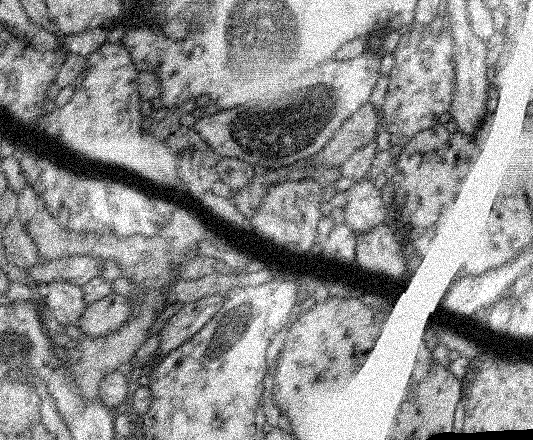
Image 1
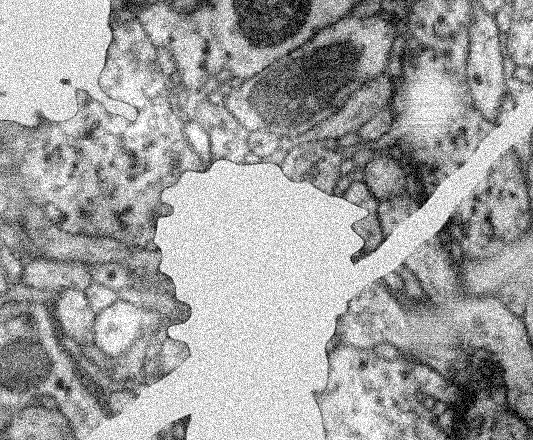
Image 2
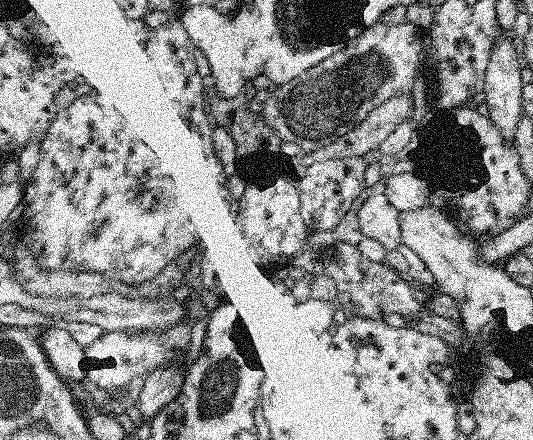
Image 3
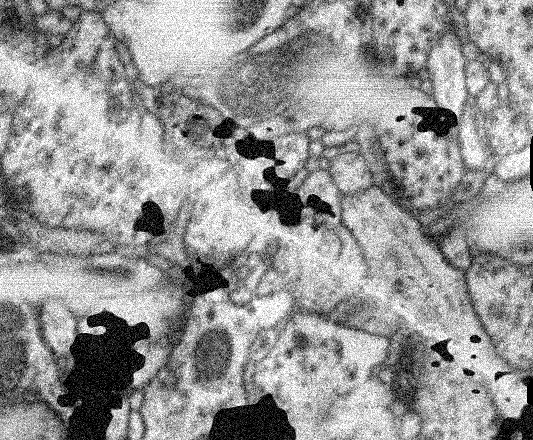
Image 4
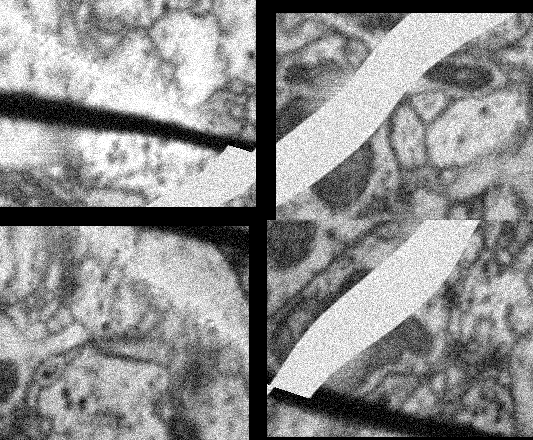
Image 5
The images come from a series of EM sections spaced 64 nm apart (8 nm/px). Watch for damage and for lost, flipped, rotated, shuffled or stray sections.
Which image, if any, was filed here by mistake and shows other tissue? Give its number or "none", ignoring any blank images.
none

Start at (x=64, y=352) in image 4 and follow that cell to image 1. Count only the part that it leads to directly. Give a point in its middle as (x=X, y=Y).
(x=67, y=299)

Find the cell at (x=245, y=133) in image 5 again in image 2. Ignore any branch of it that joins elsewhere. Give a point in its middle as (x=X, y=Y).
(x=231, y=145)

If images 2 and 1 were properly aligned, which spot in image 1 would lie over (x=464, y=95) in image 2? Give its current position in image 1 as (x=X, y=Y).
(x=450, y=124)

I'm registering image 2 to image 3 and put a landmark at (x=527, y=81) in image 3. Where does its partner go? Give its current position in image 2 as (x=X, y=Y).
(x=513, y=72)

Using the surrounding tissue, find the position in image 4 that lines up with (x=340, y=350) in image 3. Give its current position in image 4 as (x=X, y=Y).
(x=280, y=351)

